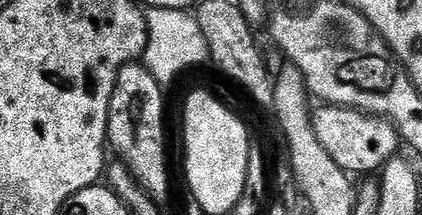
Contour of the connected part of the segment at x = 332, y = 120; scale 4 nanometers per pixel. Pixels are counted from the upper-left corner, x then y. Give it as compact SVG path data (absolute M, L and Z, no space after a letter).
M325 105L312 116L314 131L319 143L333 161L348 175L363 173L371 175L382 170L400 151L401 138L397 127L388 119L378 115L366 115L353 108L341 108Z

